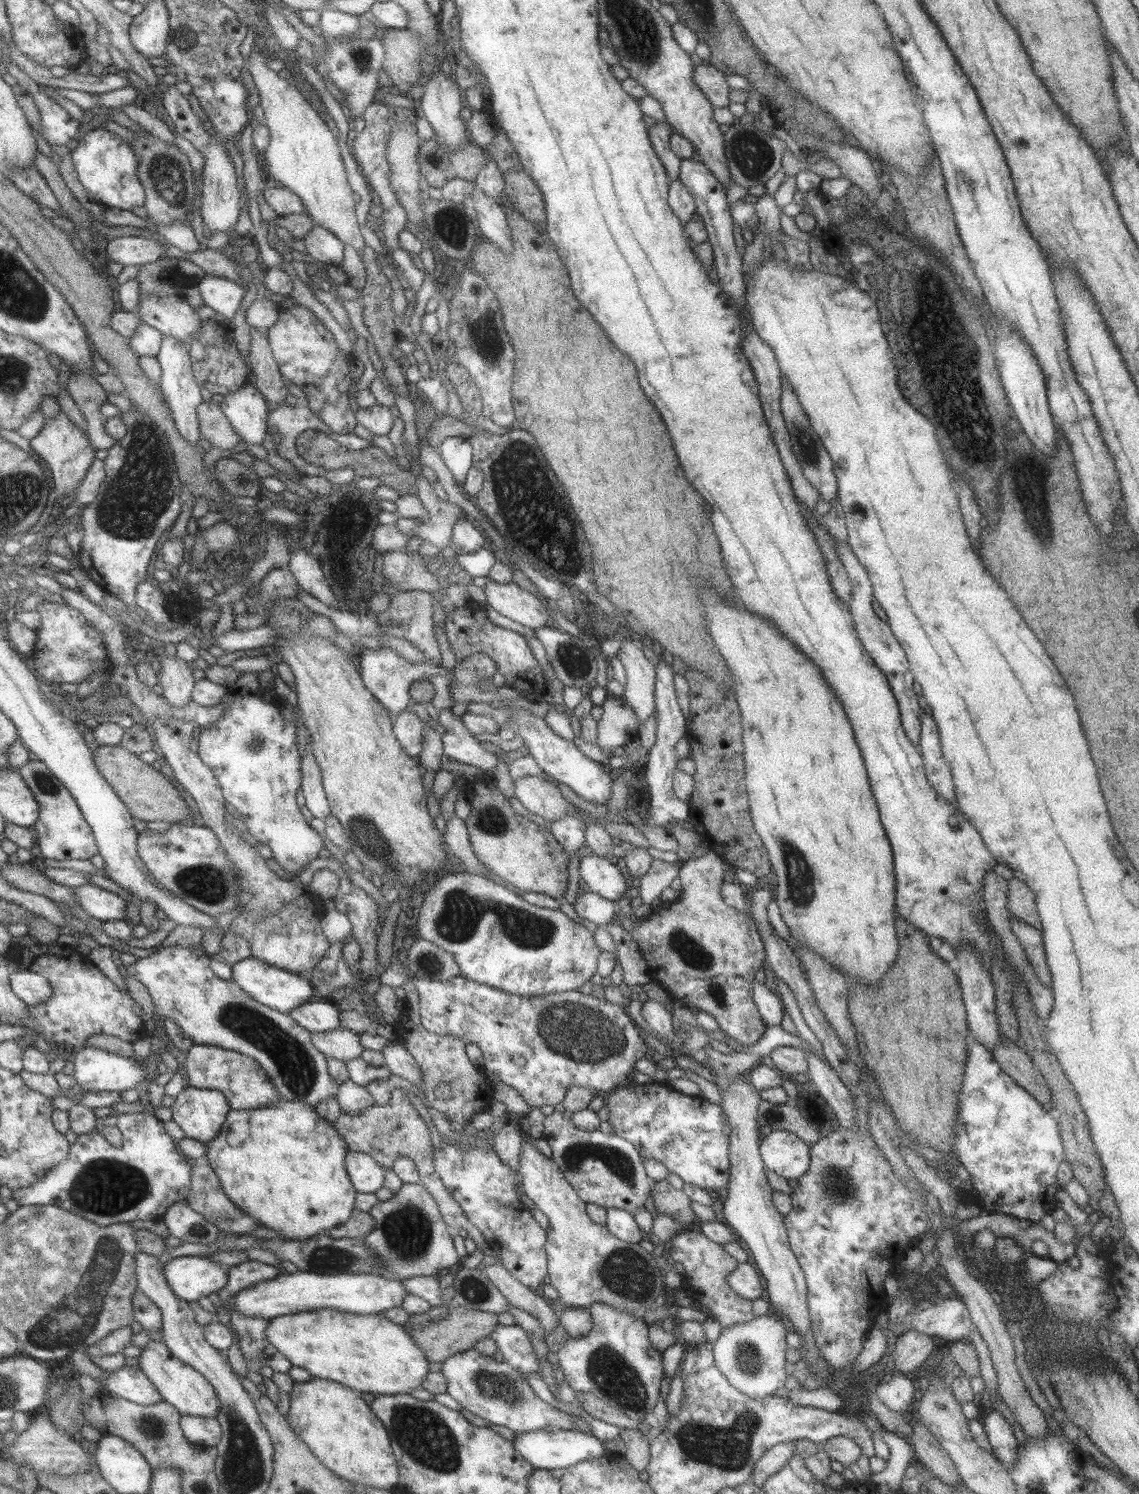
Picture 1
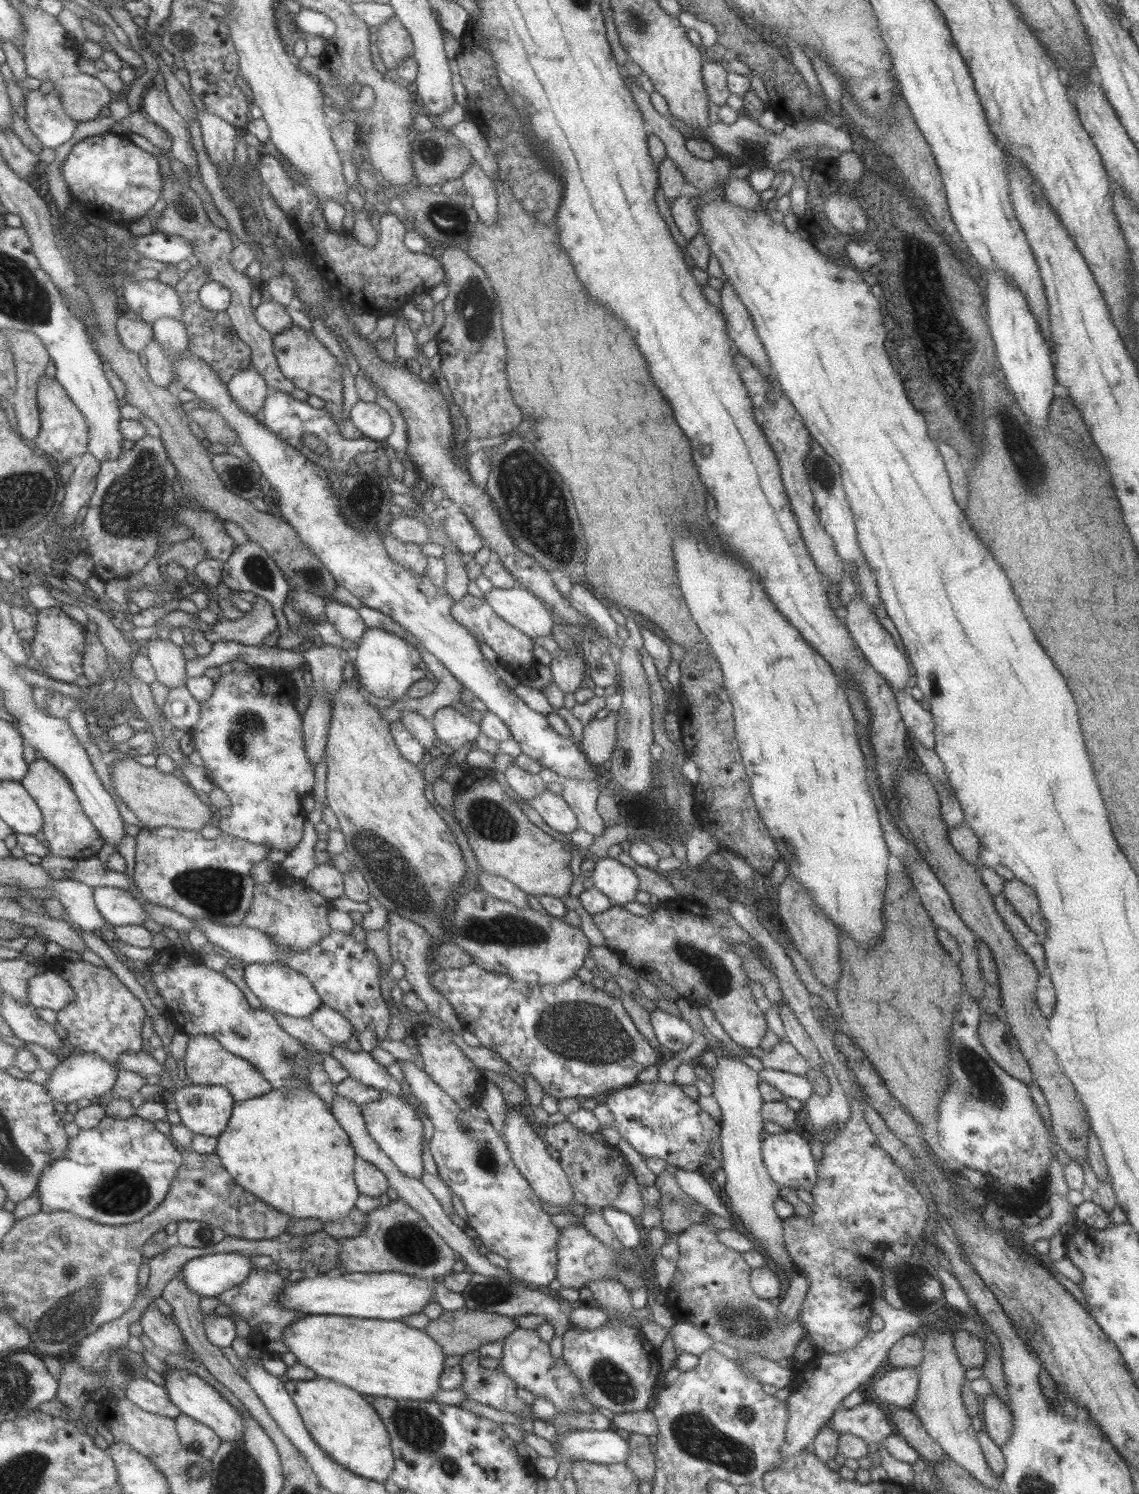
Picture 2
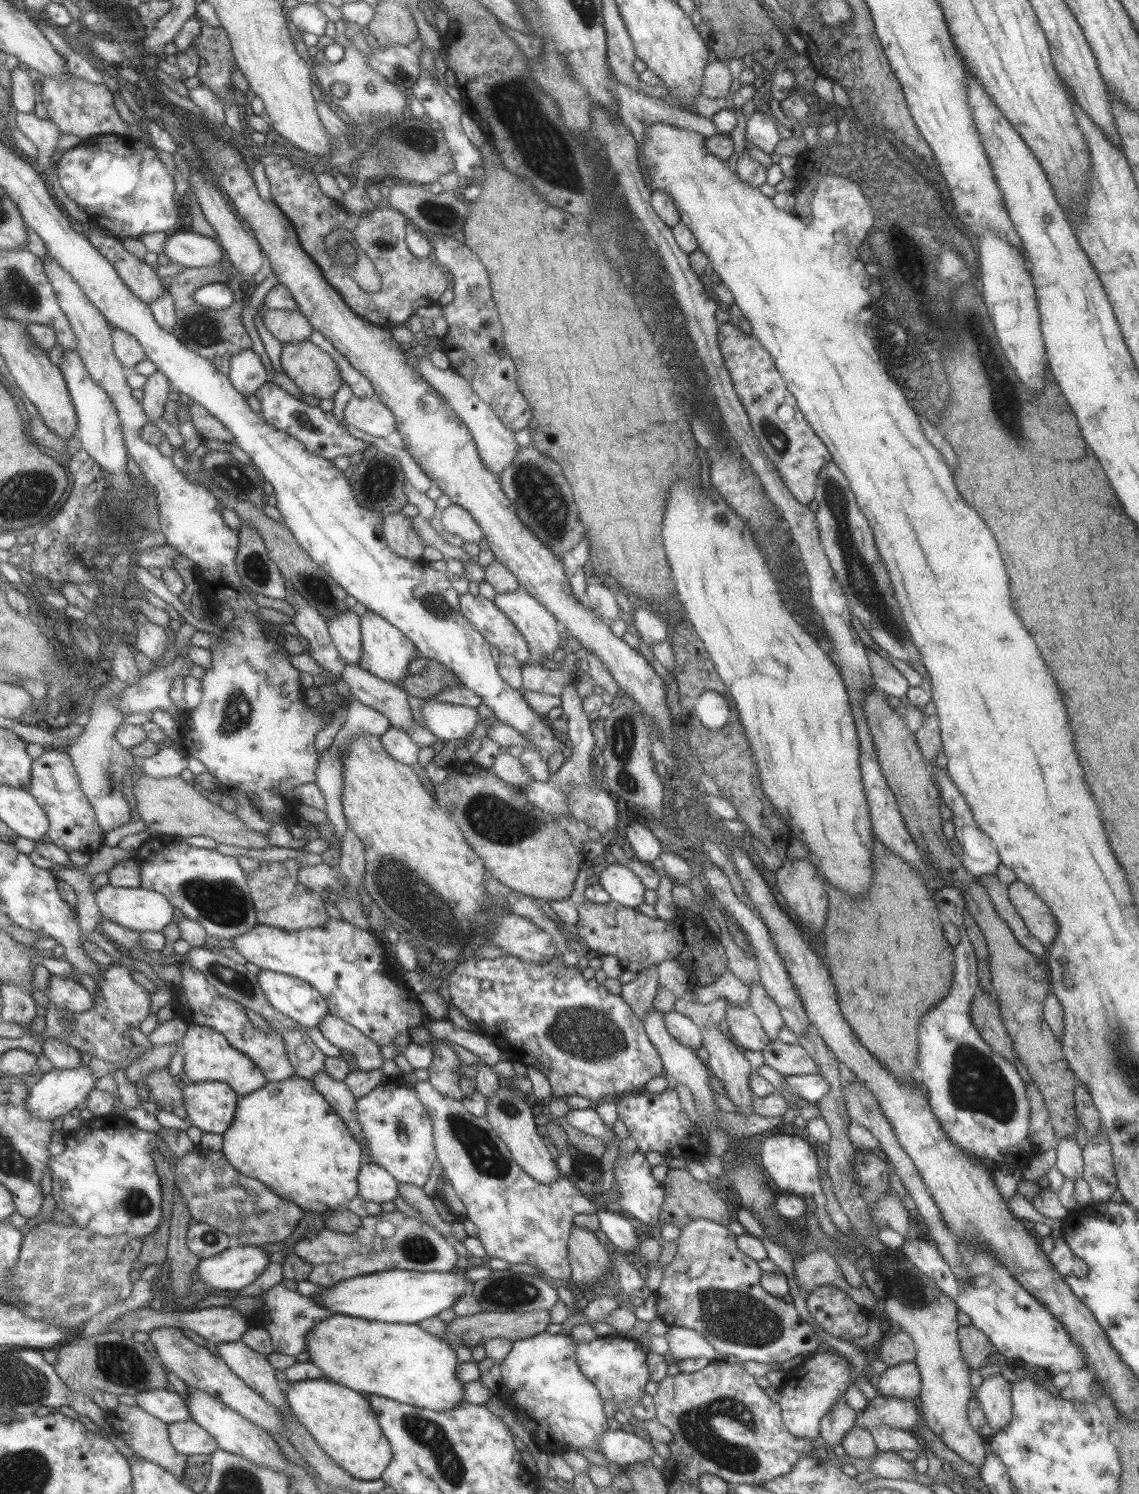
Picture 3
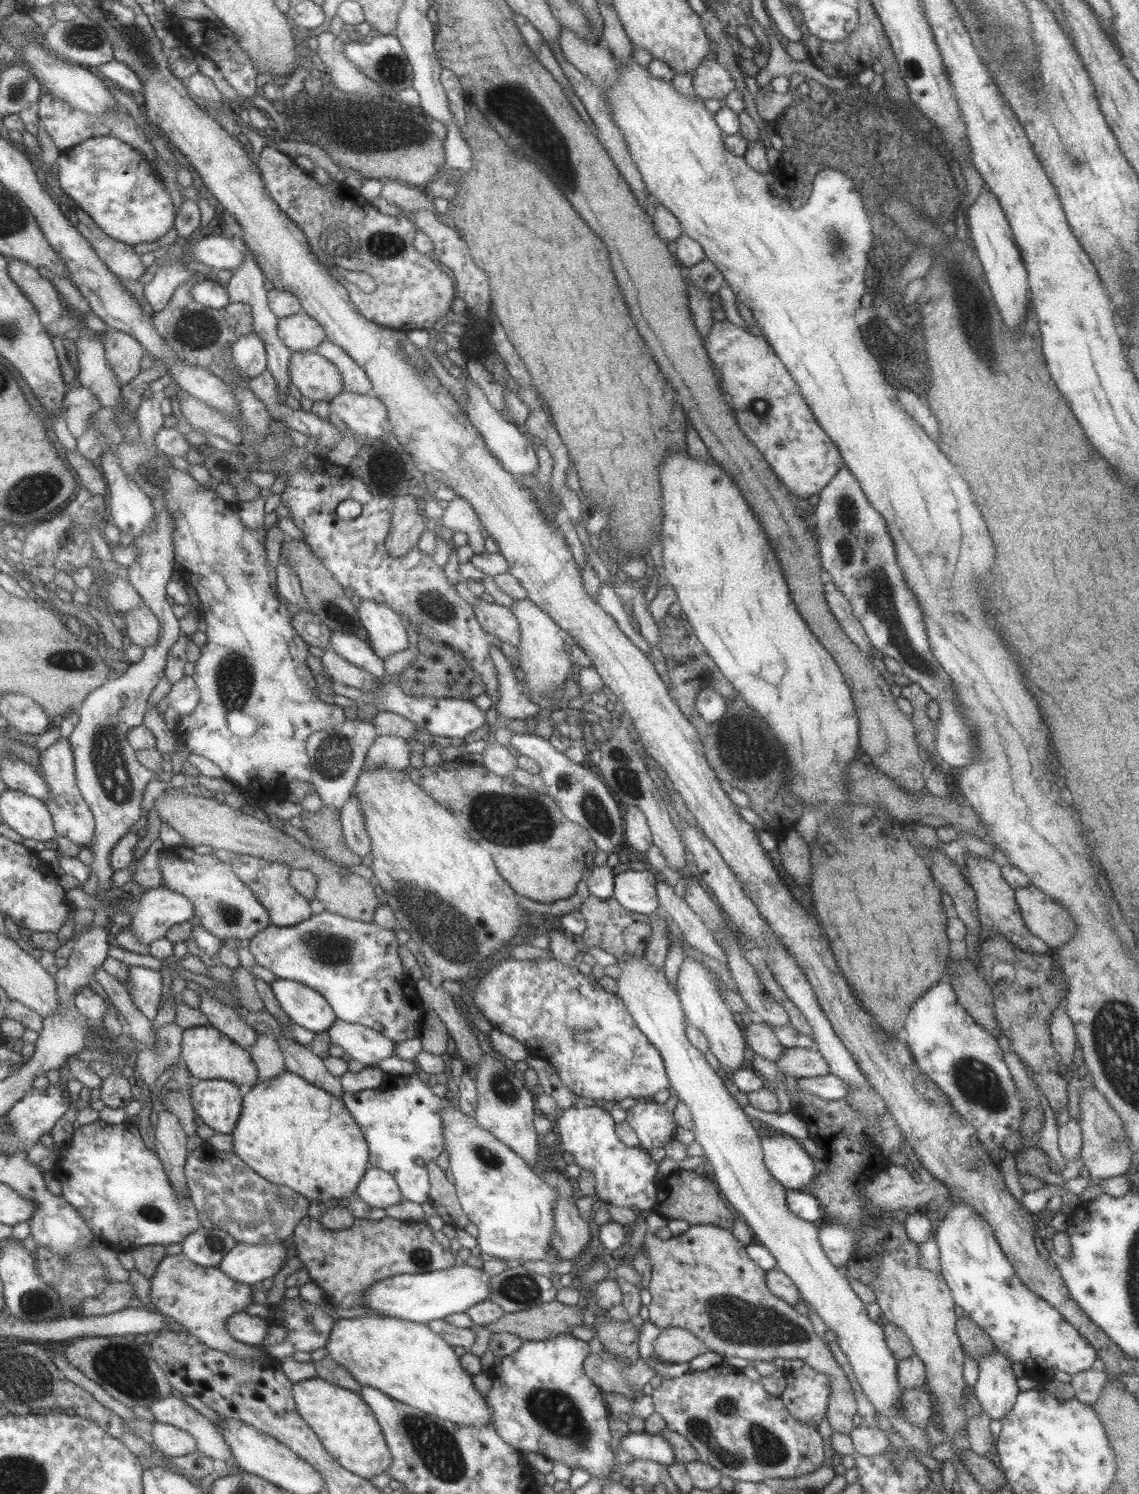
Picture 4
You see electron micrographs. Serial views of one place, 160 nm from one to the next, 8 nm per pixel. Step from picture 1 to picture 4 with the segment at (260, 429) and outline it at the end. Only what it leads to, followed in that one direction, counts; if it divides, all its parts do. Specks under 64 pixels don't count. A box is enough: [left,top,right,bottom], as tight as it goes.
[230,332,266,380]

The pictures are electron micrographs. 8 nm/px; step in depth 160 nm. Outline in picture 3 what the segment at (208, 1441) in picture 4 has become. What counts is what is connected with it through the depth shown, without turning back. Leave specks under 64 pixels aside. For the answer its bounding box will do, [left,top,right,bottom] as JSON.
[134,1389,189,1422]

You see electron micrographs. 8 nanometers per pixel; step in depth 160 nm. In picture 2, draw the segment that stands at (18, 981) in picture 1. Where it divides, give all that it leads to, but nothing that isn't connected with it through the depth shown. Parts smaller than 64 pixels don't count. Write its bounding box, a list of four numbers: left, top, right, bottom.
[29,971,76,1012]

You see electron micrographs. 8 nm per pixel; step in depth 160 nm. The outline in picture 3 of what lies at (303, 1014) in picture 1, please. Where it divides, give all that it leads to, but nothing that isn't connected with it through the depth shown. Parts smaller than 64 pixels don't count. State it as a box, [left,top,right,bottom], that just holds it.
[317,1012,384,1071]

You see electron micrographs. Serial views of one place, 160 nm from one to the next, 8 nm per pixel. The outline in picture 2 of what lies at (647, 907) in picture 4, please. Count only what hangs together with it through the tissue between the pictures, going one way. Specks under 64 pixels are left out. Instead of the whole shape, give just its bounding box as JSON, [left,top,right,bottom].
[591,857,638,905]

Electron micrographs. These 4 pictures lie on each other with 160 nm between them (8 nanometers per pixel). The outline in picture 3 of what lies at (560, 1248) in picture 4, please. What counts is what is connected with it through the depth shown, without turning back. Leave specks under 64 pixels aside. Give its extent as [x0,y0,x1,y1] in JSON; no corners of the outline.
[567,1225,611,1287]

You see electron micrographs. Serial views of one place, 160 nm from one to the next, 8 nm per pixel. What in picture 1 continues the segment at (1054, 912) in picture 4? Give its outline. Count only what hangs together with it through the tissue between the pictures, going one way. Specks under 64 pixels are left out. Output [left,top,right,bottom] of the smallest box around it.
[1006,877,1041,930]

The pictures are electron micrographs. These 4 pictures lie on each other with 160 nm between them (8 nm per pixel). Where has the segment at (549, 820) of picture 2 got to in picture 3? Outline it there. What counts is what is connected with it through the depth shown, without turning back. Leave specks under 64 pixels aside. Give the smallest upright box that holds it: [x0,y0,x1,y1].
[523,779,570,817]

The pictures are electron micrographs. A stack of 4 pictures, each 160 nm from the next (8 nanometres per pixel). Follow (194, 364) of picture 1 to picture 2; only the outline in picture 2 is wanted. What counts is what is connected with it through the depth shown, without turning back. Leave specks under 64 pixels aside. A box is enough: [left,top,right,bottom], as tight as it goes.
[173,262,250,384]

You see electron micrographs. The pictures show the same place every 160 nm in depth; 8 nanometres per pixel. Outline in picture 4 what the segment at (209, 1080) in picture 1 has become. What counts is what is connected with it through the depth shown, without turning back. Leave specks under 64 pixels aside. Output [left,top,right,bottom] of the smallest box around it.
[180,1025,258,1086]

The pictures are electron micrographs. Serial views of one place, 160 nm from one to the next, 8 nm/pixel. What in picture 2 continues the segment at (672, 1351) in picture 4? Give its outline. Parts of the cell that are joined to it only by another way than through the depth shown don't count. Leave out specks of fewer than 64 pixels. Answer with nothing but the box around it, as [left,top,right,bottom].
[669,1321,713,1356]

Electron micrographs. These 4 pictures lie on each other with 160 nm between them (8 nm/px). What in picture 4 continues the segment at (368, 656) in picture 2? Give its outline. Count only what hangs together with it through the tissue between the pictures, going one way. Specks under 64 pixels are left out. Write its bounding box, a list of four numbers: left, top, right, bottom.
[359,599,408,660]

